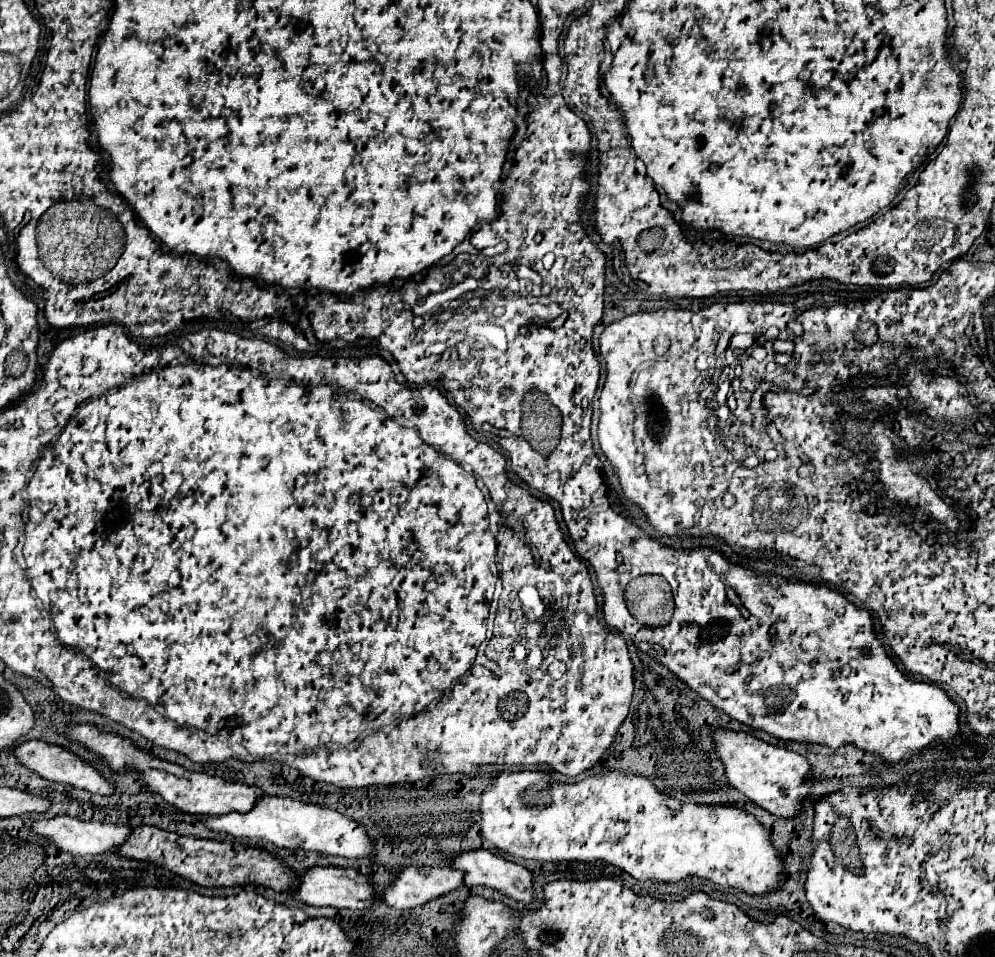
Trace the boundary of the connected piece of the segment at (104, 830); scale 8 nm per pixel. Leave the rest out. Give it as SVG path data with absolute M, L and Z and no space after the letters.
M53 817L47 821L37 821L33 825L33 831L41 835L45 841L53 843L59 851L71 853L71 855L99 855L107 853L119 847L119 843L125 843L125 837L131 835L129 825L111 825L111 823L99 823L99 821L81 821L75 817Z

